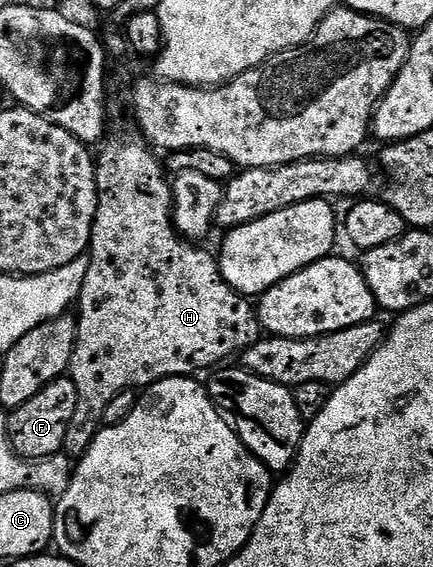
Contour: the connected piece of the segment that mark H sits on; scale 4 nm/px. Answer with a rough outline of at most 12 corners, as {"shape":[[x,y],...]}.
{"shape":[[142,139],[99,192],[63,453],[126,389],[199,375],[265,333],[175,230]]}

